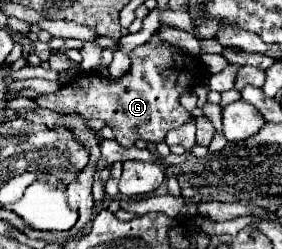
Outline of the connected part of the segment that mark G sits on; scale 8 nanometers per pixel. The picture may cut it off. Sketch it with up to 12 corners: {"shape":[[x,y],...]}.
{"shape":[[157,34],[115,82],[77,76],[39,108],[101,118],[115,140],[163,142],[191,116],[203,64]]}

